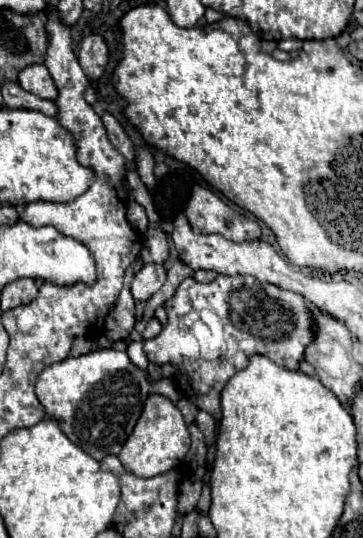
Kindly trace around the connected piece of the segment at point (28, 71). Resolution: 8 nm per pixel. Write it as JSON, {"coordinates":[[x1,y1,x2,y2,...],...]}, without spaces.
{"coordinates":[[29,65,19,71,19,85,41,99,55,99,57,89,45,65]]}

